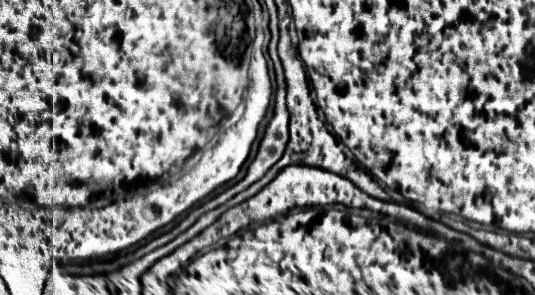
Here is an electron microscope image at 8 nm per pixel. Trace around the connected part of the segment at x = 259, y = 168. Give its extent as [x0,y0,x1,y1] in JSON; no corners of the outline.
[152,87,288,243]

